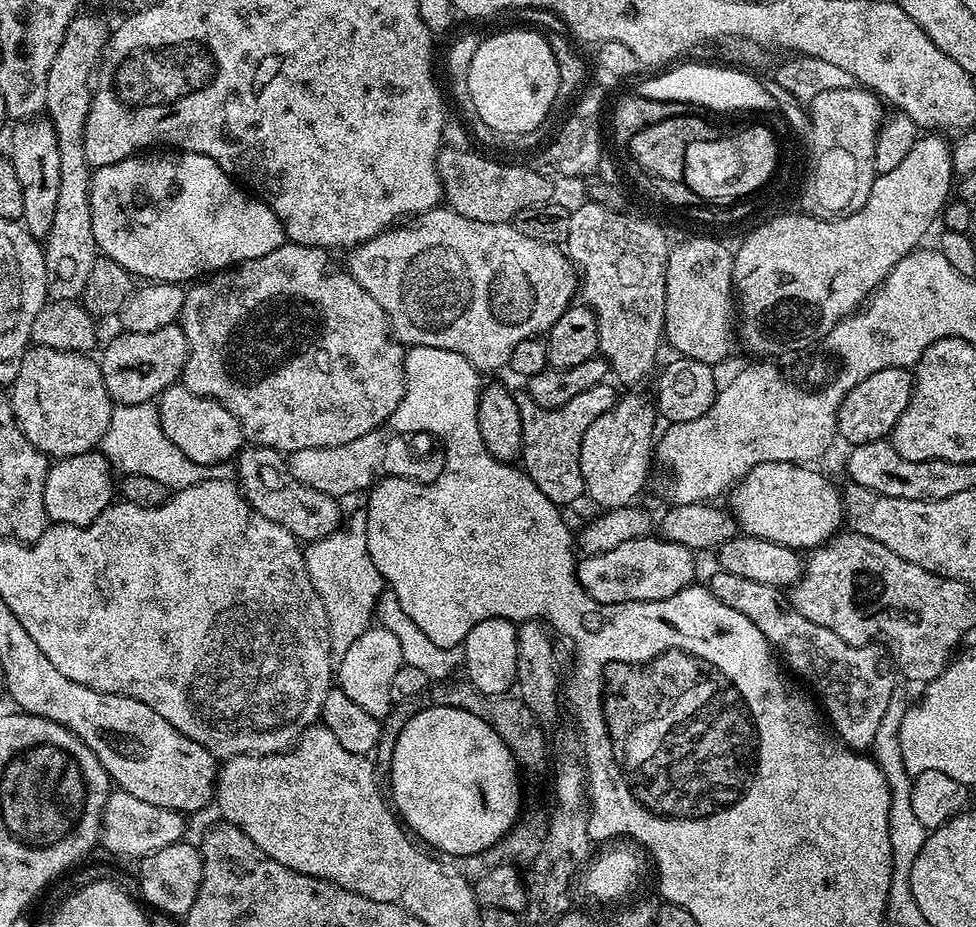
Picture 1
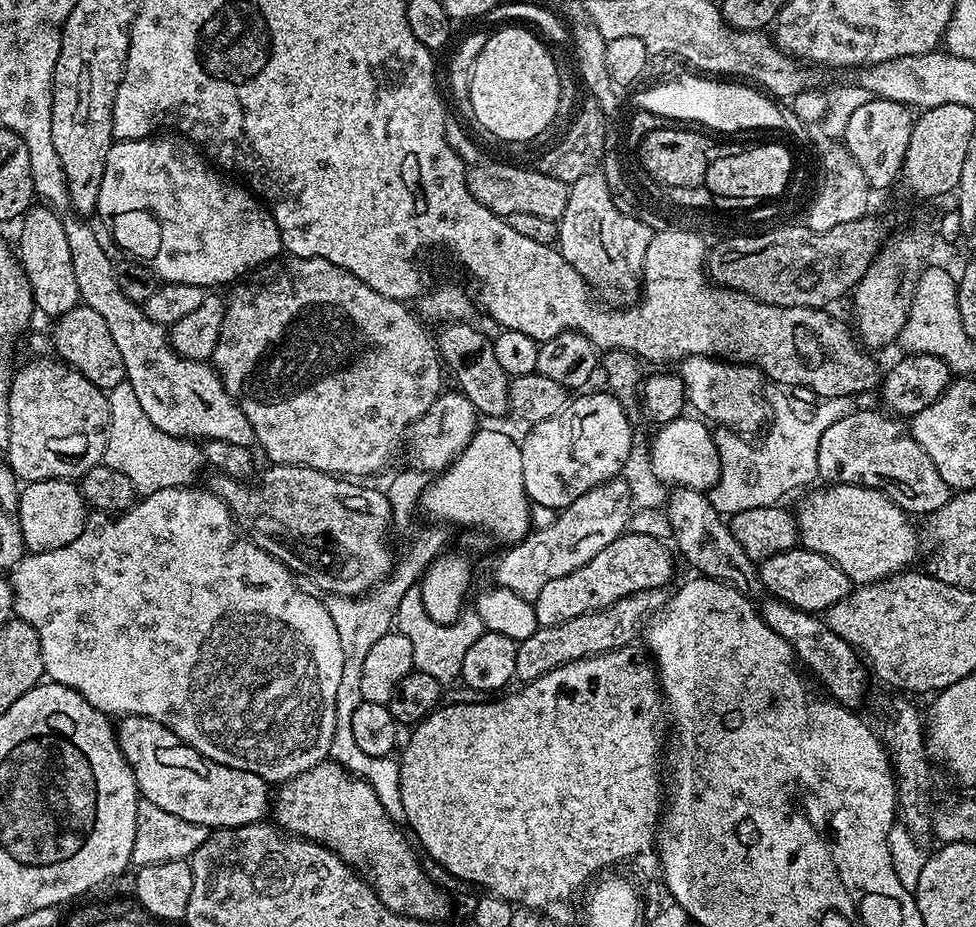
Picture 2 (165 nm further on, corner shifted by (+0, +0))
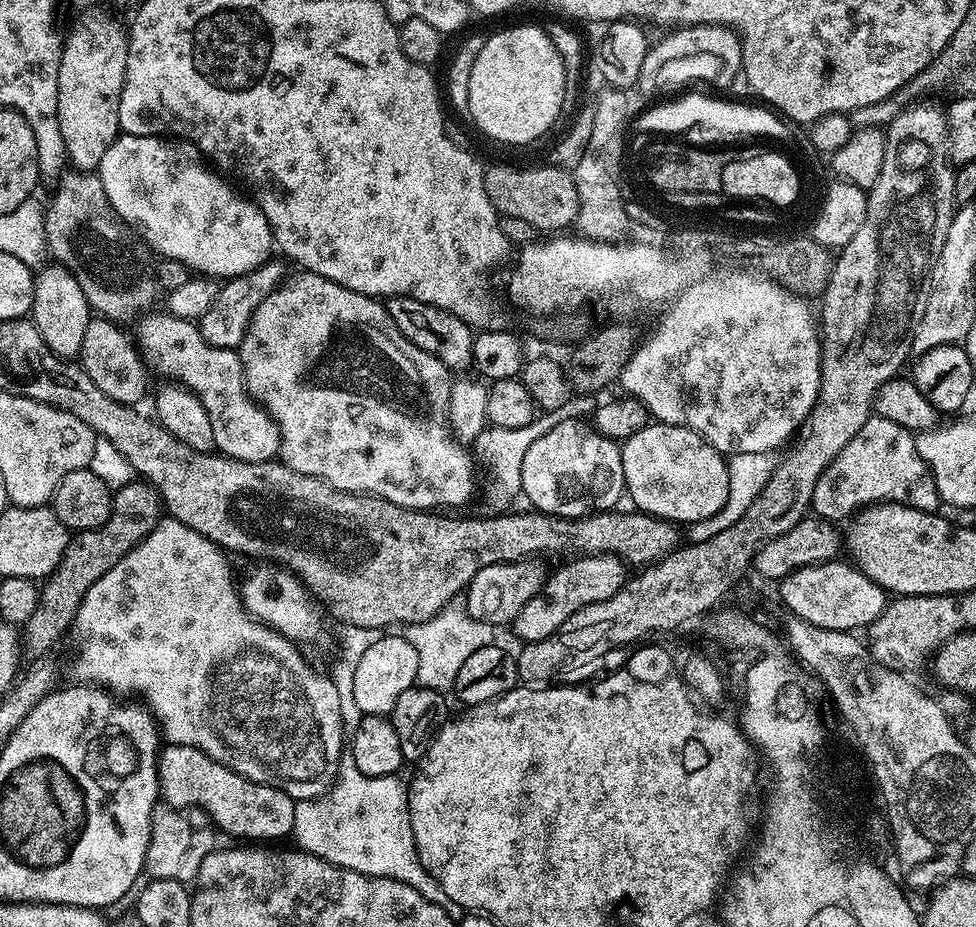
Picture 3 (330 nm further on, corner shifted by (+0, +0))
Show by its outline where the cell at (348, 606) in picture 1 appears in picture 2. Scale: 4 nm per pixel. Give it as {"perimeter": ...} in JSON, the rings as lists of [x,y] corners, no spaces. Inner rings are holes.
{"perimeter":[[[393,571],[386,580],[381,580],[371,592],[363,596],[336,596],[333,592],[323,593],[323,604],[334,620],[334,627],[338,630],[338,642],[342,642],[342,682],[338,682],[338,694],[334,698],[334,738],[332,739],[331,759],[352,773],[360,777],[372,787],[374,794],[382,802],[382,806],[392,821],[404,820],[402,806],[402,790],[400,789],[400,765],[392,758],[377,758],[365,754],[354,742],[354,710],[360,705],[360,691],[362,690],[362,662],[366,662],[366,654],[370,654],[370,646],[378,642],[386,633],[393,631],[398,602],[402,602],[402,594],[413,588],[412,576],[404,572],[401,576]]]}

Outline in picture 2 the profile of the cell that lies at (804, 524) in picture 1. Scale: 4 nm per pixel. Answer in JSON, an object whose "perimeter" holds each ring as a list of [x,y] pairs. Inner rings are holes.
{"perimeter":[[[830,484],[820,486],[817,492],[811,492],[809,491],[807,493],[809,496],[801,502],[800,509],[795,509],[794,512],[799,543],[809,548],[811,552],[817,552],[833,560],[847,574],[853,585],[874,584],[878,580],[894,576],[915,565],[912,563],[915,562],[916,555],[920,552],[921,540],[917,525],[915,528],[911,524],[913,521],[909,513],[899,508],[887,494],[853,484]]]}

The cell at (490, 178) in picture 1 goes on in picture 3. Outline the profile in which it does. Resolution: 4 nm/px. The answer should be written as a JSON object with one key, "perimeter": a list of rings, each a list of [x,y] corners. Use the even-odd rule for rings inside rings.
{"perimeter":[[[525,167],[521,172],[509,171],[505,168],[493,169],[492,172],[485,169],[484,181],[486,194],[500,216],[523,218],[526,222],[530,222],[530,226],[534,226],[540,234],[560,234],[576,224],[576,215],[580,209],[578,186],[575,175],[567,169],[558,168],[554,172],[531,172],[529,167]]]}

